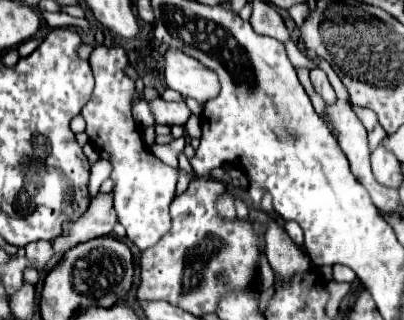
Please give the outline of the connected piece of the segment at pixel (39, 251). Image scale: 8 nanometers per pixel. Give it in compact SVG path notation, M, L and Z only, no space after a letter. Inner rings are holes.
M41 240L41 242L31 242L29 246L25 246L25 258L29 262L37 264L37 270L43 270L49 260L53 258L53 250L51 250L51 242Z

